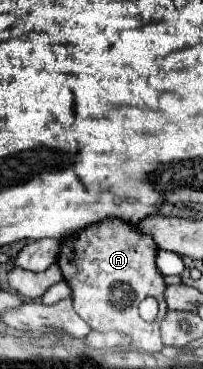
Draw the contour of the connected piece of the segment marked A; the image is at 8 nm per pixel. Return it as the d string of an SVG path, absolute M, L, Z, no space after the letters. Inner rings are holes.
M116 217L92 223L76 235L64 237L60 243L58 265L72 289L74 311L96 331L122 331L130 335L132 345L140 351L162 351L160 321L168 309L164 301L166 283L156 265L156 253L158 245L150 235ZM120 293L132 293L132 297L120 297ZM148 295L156 297L160 303L160 313L154 323L146 323L138 315L138 303Z

